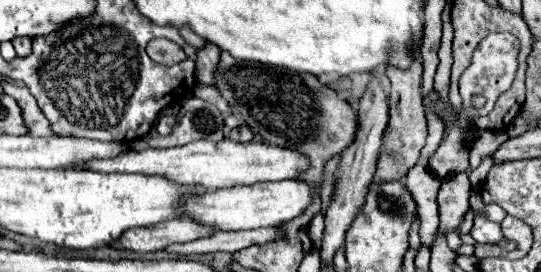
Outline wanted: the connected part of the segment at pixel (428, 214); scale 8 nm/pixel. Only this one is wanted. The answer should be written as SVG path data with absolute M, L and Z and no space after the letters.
M416 164L406 174L404 184L410 190L410 194L414 196L416 204L418 204L418 214L420 214L418 234L420 234L422 246L432 248L434 240L436 240L436 232L438 232L438 204L436 204L436 194L440 190L440 180L426 166Z

